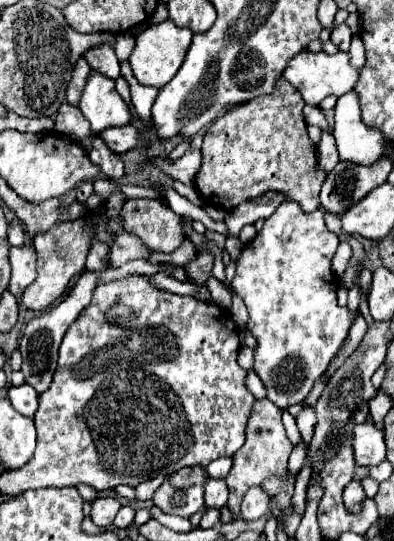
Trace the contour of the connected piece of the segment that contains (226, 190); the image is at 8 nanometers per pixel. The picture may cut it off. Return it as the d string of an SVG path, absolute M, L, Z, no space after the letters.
M280 77L272 93L260 99L252 99L248 103L236 105L228 109L220 119L216 119L216 123L208 127L208 133L202 145L202 167L194 181L196 189L202 193L204 203L220 207L224 211L232 211L244 201L256 199L268 191L278 191L278 193L284 193L286 199L296 201L304 213L316 211L320 205L318 195L326 179L326 171L318 167L316 145L308 137L306 121L302 115L304 105L306 103L302 95L298 93L298 89L292 87L284 77Z

